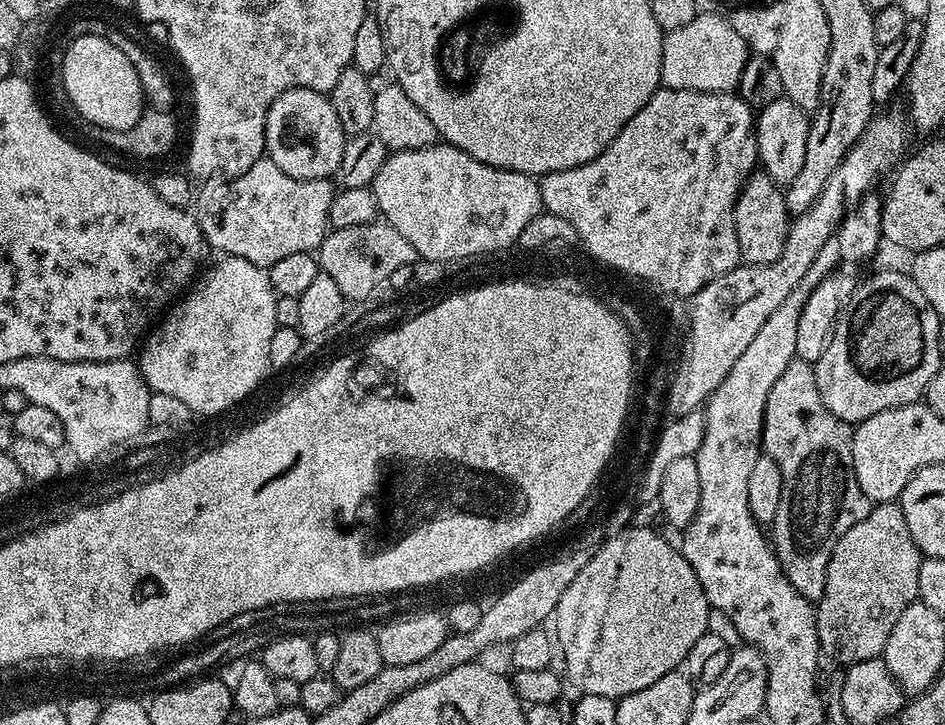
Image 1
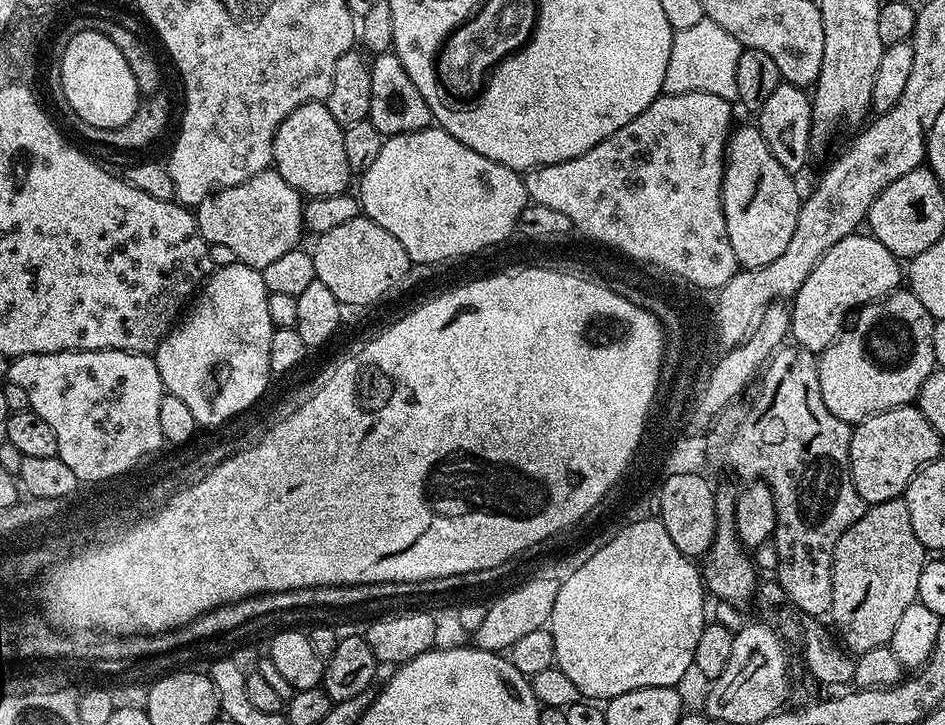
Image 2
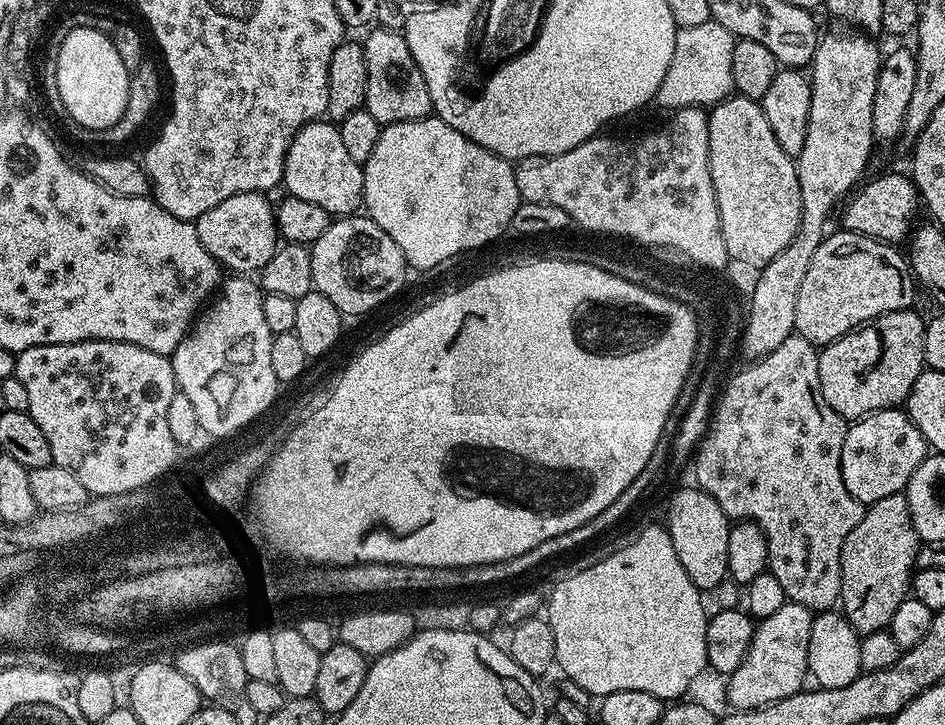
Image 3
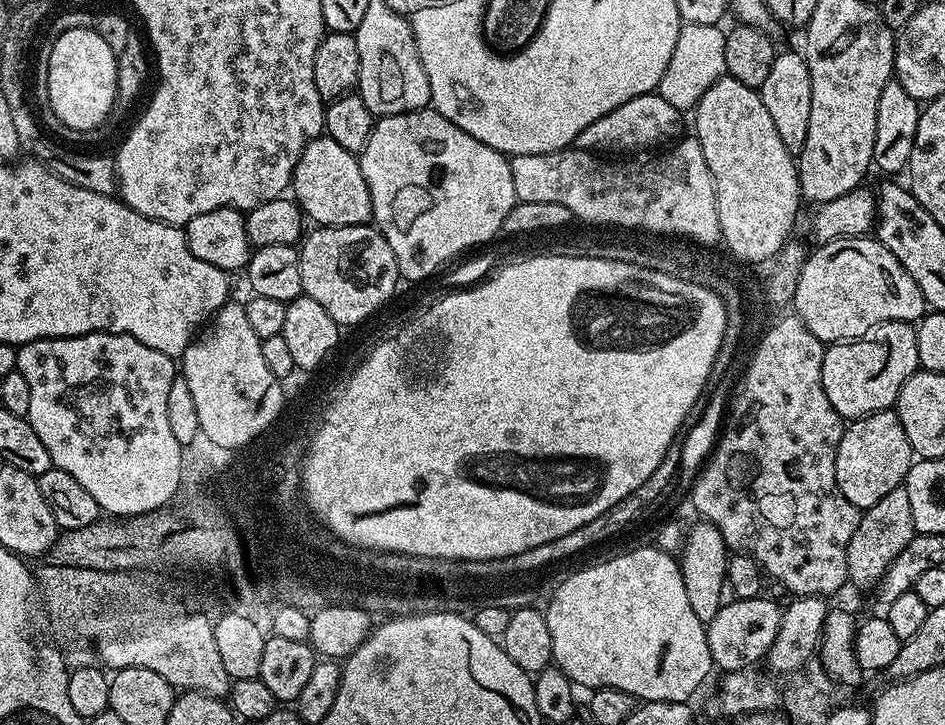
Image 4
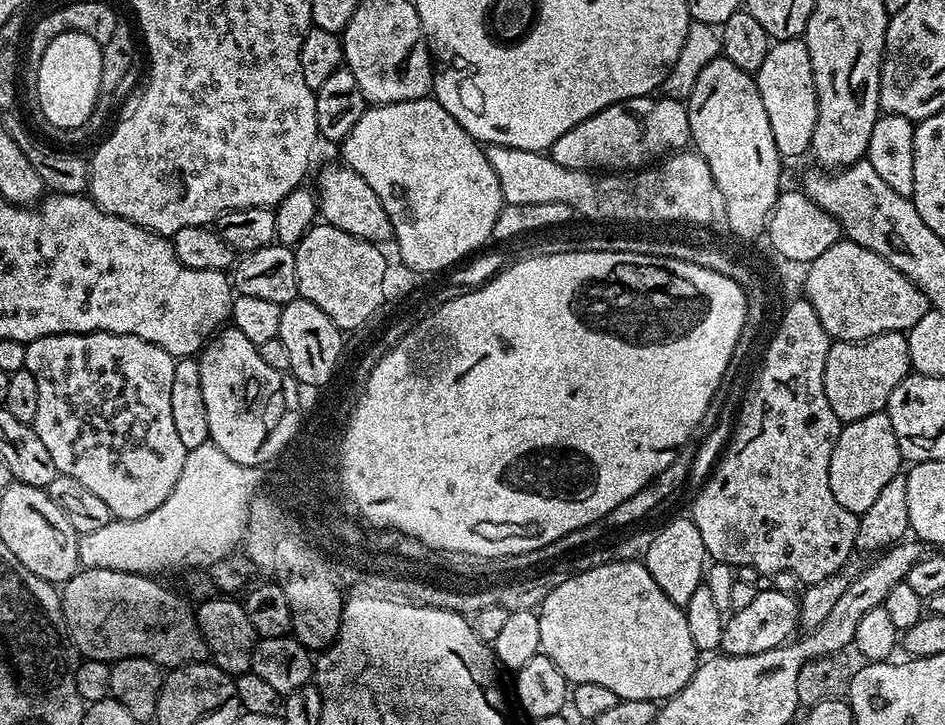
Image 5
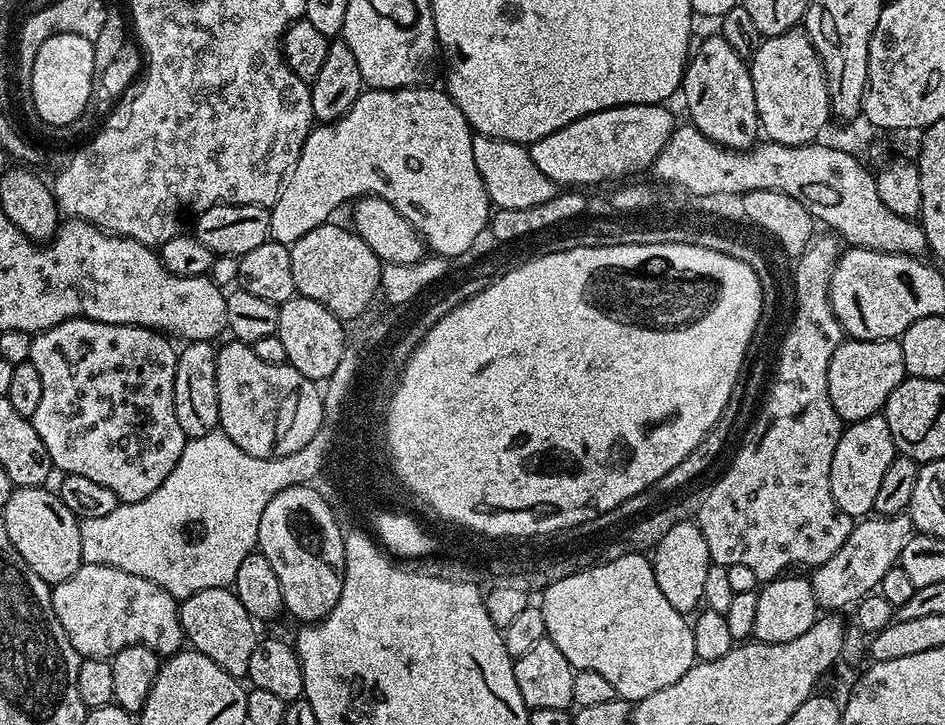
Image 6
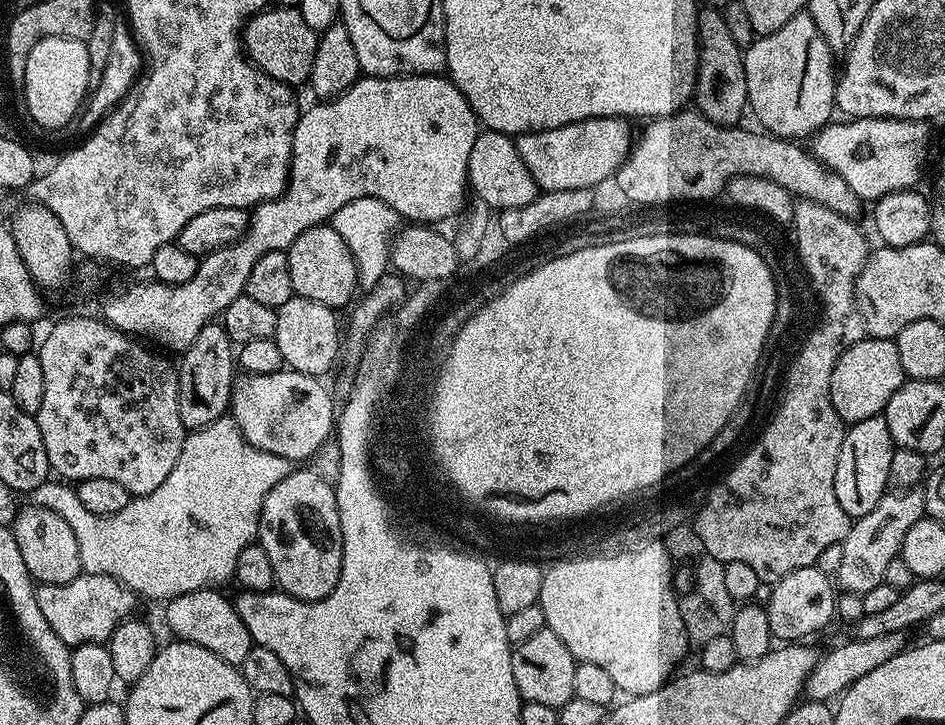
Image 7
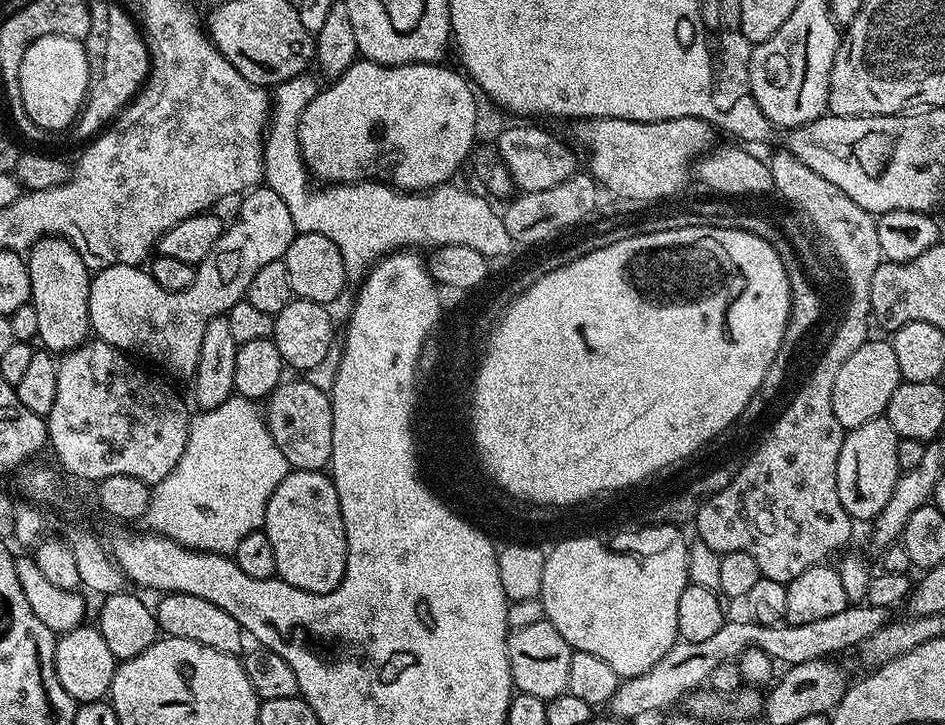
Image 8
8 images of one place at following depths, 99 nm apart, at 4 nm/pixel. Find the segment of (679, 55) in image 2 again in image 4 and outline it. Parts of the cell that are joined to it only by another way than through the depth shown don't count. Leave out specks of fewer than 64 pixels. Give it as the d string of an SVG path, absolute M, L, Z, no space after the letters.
M681 23L678 42L674 42L674 54L670 54L670 63L666 65L666 74L662 74L658 94L670 102L682 114L695 109L696 104L726 73L725 29L720 24L698 26Z

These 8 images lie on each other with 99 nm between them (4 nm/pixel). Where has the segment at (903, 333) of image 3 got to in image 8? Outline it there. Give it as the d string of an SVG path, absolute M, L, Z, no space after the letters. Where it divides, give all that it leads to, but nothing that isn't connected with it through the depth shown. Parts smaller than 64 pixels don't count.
M869 338L854 350L854 354L850 354L850 358L846 358L846 362L842 362L838 378L834 378L832 401L838 422L846 430L851 430L862 426L862 422L881 419L887 413L890 397L901 382L894 346L887 339Z

